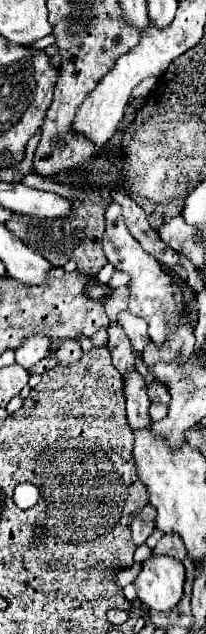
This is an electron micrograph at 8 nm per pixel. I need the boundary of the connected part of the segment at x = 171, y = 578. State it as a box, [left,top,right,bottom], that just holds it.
[132,556,184,610]

